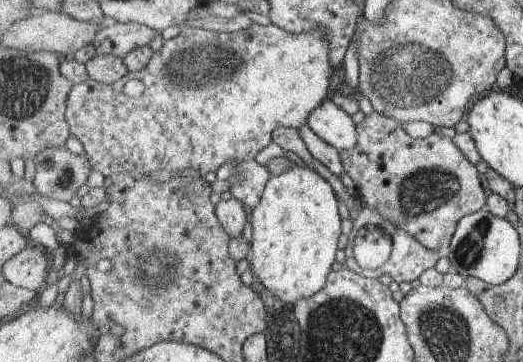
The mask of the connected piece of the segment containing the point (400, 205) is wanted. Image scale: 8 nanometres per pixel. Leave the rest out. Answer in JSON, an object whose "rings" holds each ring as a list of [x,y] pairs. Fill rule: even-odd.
{"rings":[[[375,109],[357,124],[357,132],[356,147],[340,151],[340,155],[347,175],[356,183],[361,206],[378,211],[386,221],[419,239],[424,247],[447,254],[460,220],[486,207],[486,191],[478,167],[466,159],[453,138],[432,134],[426,139],[414,139],[399,120]]]}

